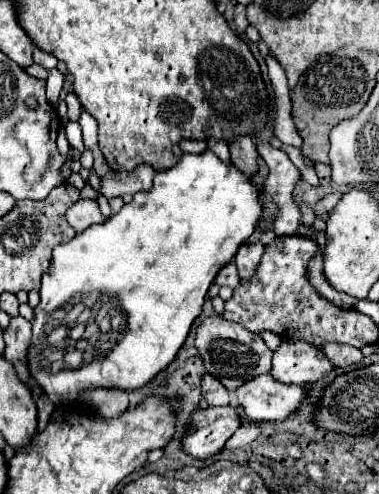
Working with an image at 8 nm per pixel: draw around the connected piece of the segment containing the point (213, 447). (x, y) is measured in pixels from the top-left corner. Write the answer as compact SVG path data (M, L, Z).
M209 406L193 412L193 430L183 438L183 450L193 458L209 458L223 450L227 438L241 426L233 406Z

